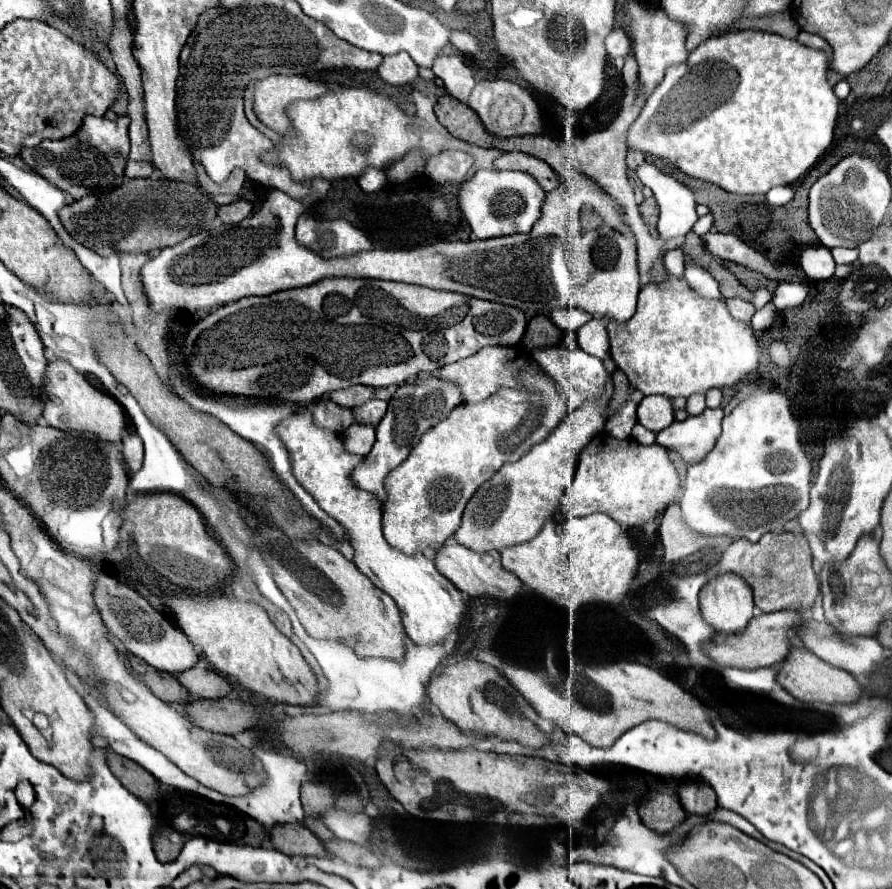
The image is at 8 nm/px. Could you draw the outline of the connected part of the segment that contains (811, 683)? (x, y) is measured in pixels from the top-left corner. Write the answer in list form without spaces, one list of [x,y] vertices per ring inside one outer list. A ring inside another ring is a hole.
[[[791,646],[791,656],[787,656],[787,660],[781,662],[777,682],[791,696],[795,696],[797,700],[801,700],[805,704],[813,704],[813,702],[847,704],[847,702],[855,702],[861,696],[861,688],[849,672],[839,670],[839,668],[823,662],[813,652],[809,652],[807,648],[801,648],[801,646]]]

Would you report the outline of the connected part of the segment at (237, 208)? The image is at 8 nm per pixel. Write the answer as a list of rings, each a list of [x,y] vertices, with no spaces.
[[[237,200],[237,202],[233,202],[233,204],[219,206],[219,210],[217,210],[219,218],[221,218],[225,224],[237,224],[237,222],[241,222],[243,218],[247,218],[251,212],[253,212],[253,204],[247,202],[247,200]]]

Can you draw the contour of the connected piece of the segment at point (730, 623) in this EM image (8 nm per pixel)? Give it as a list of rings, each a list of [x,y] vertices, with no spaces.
[[[717,574],[699,592],[703,618],[717,632],[741,632],[753,618],[753,596],[745,580],[735,574]]]

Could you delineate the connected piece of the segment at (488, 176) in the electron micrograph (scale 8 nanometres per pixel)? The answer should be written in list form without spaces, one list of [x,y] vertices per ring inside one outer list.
[[[495,168],[477,170],[477,174],[471,180],[463,182],[459,190],[461,212],[467,218],[473,234],[481,240],[531,232],[533,224],[541,216],[543,200],[545,192],[531,176],[527,176],[525,172],[501,172]]]

